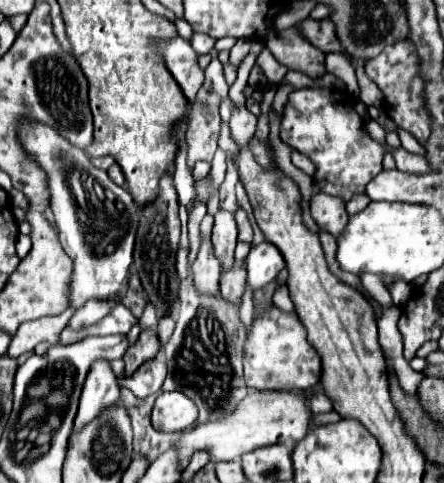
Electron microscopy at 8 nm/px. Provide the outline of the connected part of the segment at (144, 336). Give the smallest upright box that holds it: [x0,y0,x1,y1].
[125,330,161,374]

